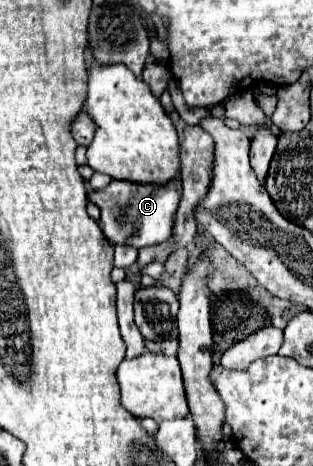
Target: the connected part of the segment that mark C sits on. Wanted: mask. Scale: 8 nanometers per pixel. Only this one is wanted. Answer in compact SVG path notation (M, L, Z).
M113 180L107 188L91 190L89 202L99 206L101 210L101 230L109 238L111 244L127 244L135 248L161 244L171 238L173 216L179 206L181 192L175 184L157 186L157 184L131 184Z

